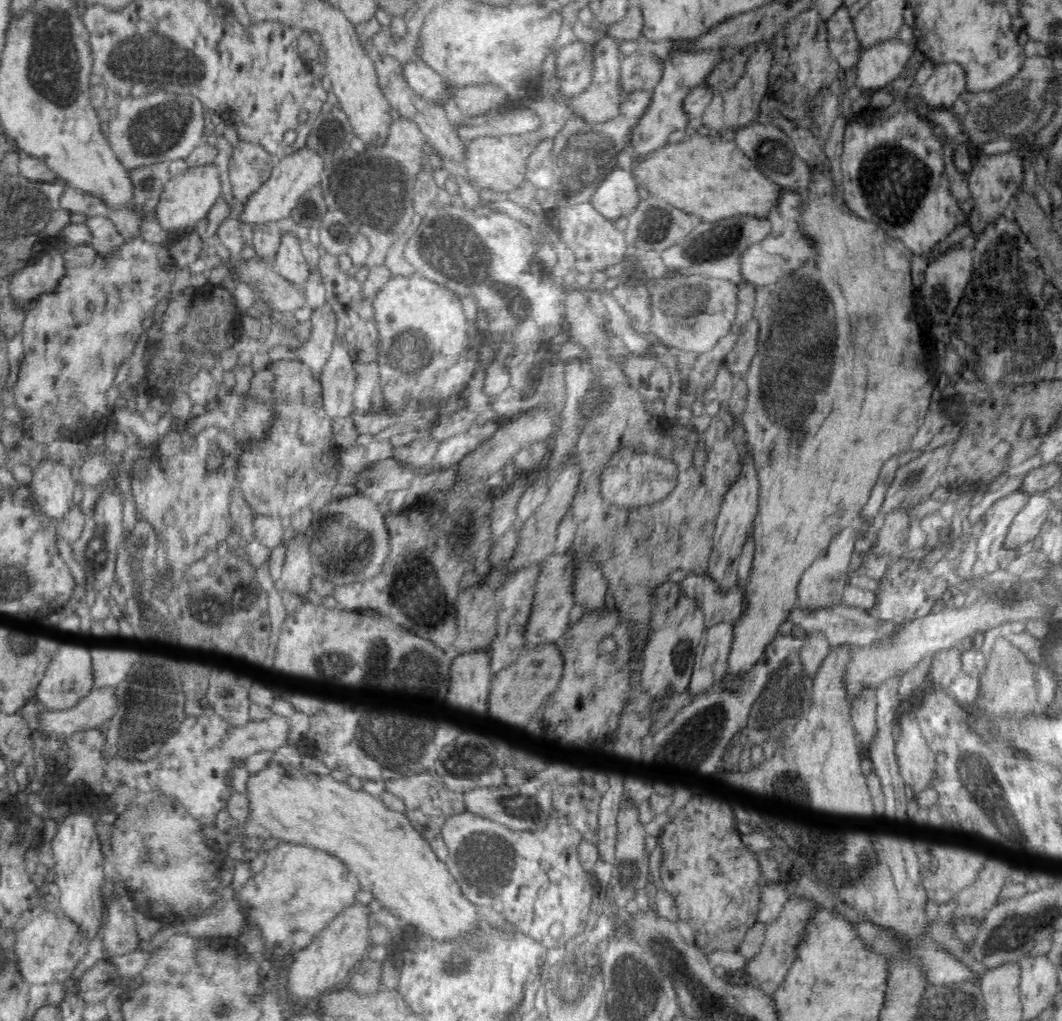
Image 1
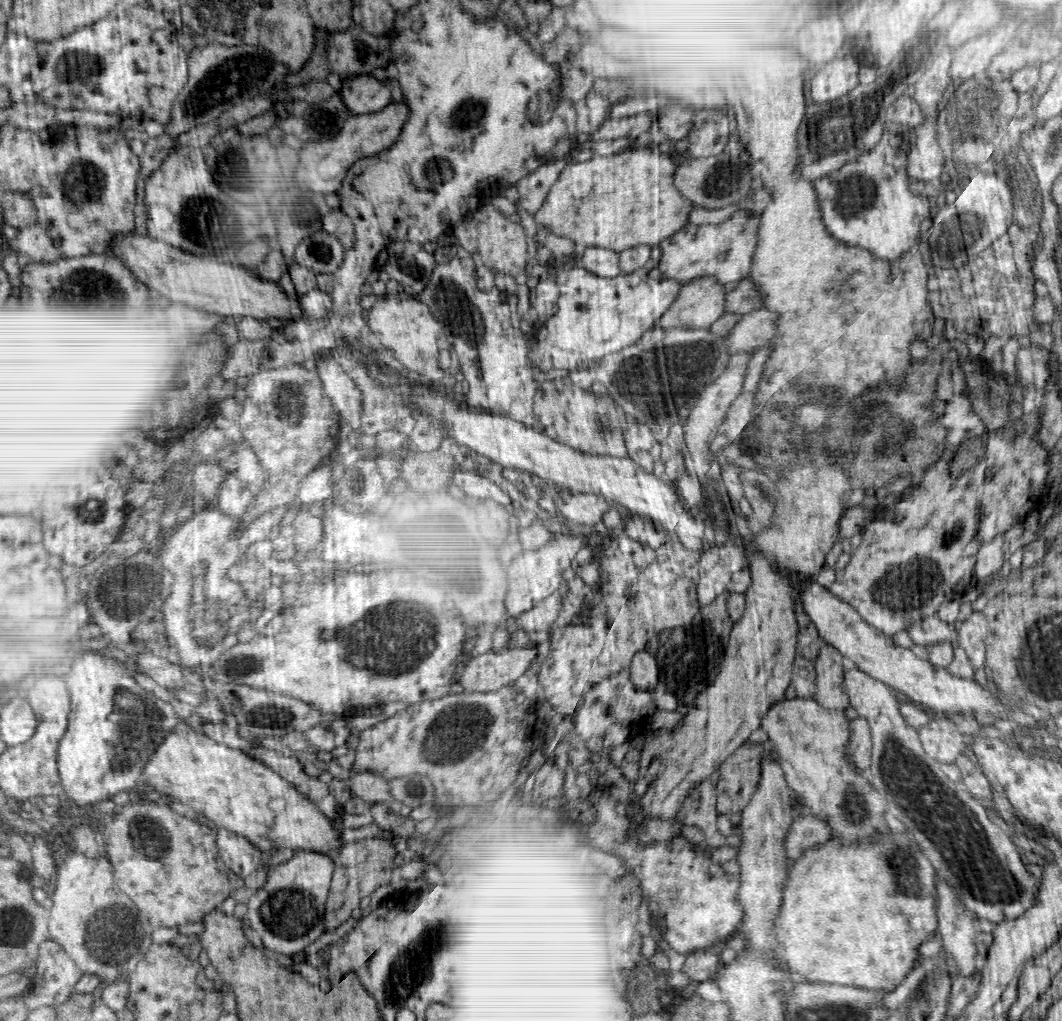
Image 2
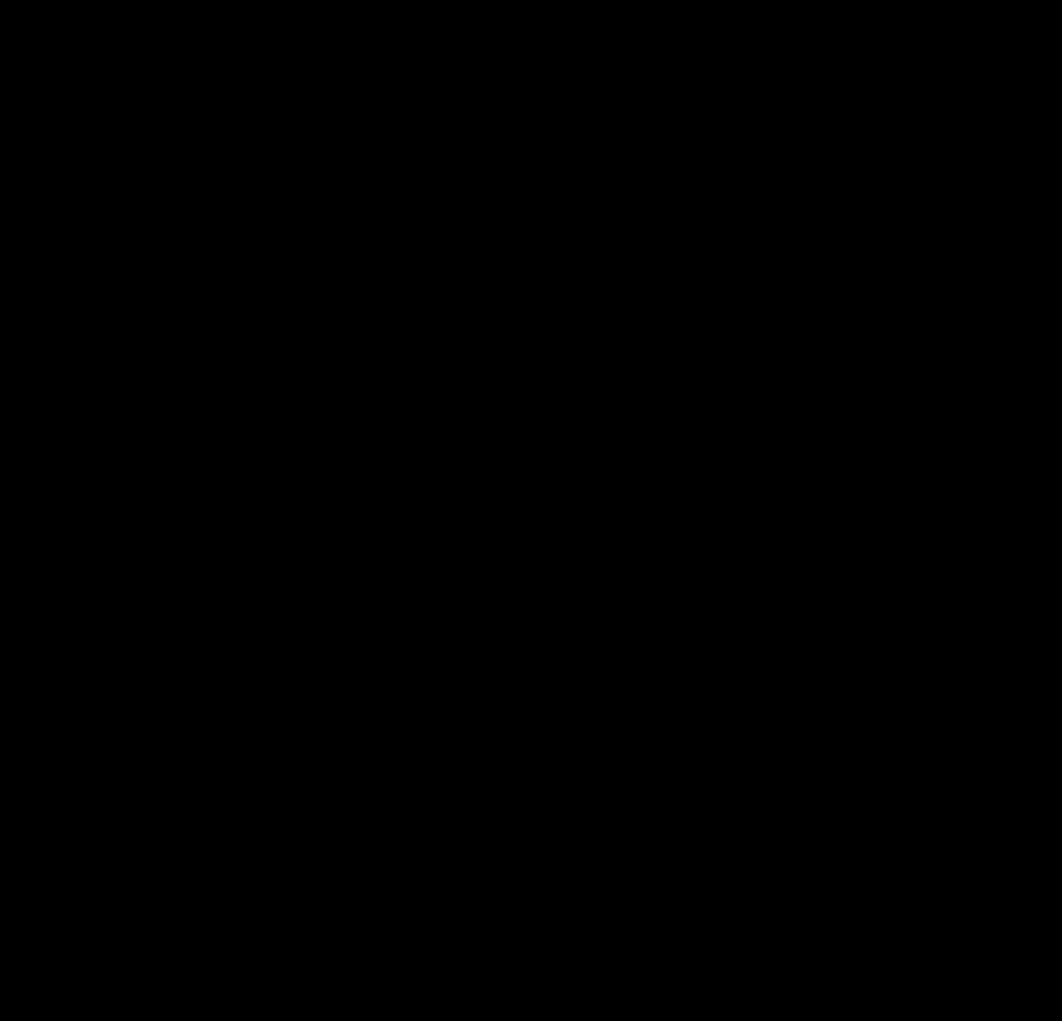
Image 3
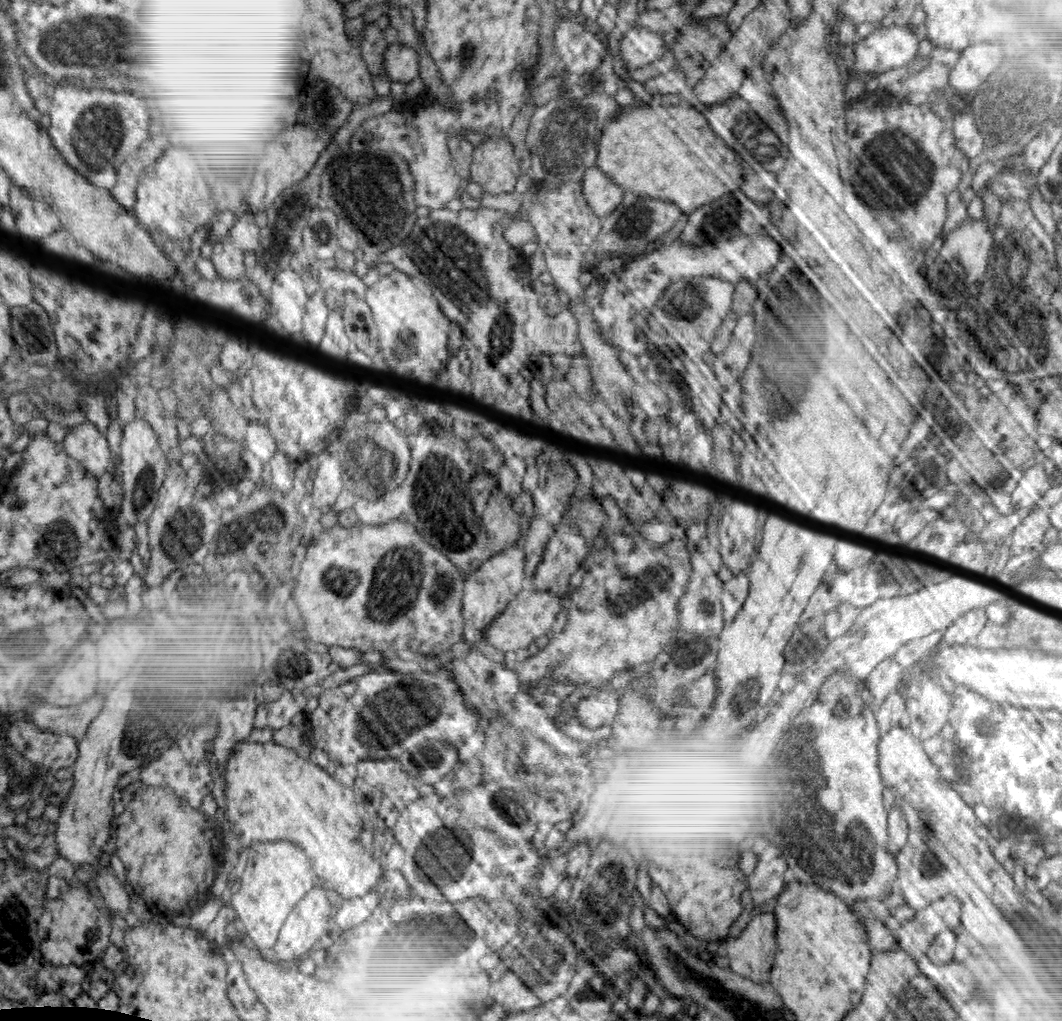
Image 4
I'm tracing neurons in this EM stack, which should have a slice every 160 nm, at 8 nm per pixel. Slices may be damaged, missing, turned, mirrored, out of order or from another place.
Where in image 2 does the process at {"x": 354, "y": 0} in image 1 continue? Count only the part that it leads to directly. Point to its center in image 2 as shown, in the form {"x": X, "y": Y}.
{"x": 329, "y": 3}

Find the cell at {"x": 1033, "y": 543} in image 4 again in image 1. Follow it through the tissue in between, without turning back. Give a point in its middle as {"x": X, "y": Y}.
{"x": 1027, "y": 524}

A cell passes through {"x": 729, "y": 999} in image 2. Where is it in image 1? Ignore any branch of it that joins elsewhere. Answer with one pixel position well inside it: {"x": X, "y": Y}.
{"x": 767, "y": 970}

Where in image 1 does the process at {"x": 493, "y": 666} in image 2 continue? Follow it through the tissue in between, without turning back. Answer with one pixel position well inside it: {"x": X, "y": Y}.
{"x": 519, "y": 693}

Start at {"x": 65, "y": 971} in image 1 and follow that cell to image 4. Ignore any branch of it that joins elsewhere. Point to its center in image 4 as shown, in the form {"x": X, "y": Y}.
{"x": 71, "y": 932}

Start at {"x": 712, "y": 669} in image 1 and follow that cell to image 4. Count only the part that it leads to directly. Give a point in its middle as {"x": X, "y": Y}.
{"x": 736, "y": 590}

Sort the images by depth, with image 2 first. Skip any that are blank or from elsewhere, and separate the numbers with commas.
2, 4, 1

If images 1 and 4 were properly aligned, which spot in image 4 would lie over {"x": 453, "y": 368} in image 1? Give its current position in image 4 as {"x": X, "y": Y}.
{"x": 443, "y": 361}

